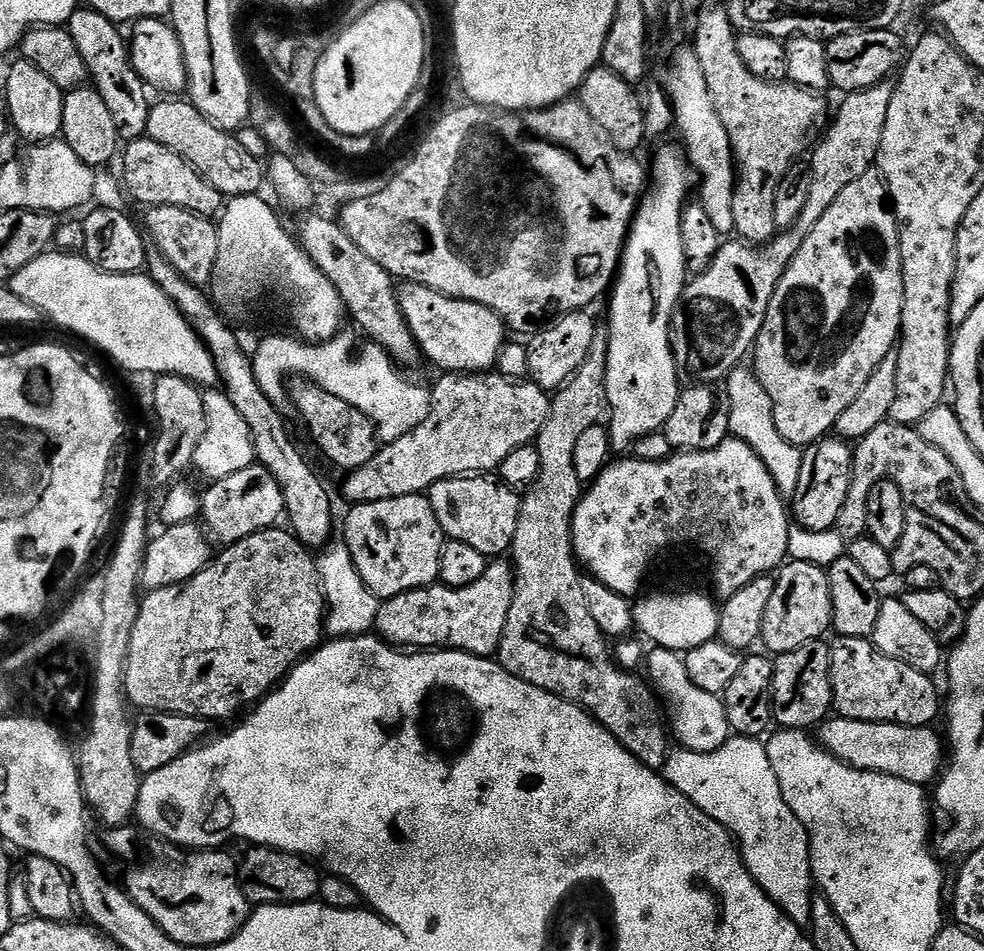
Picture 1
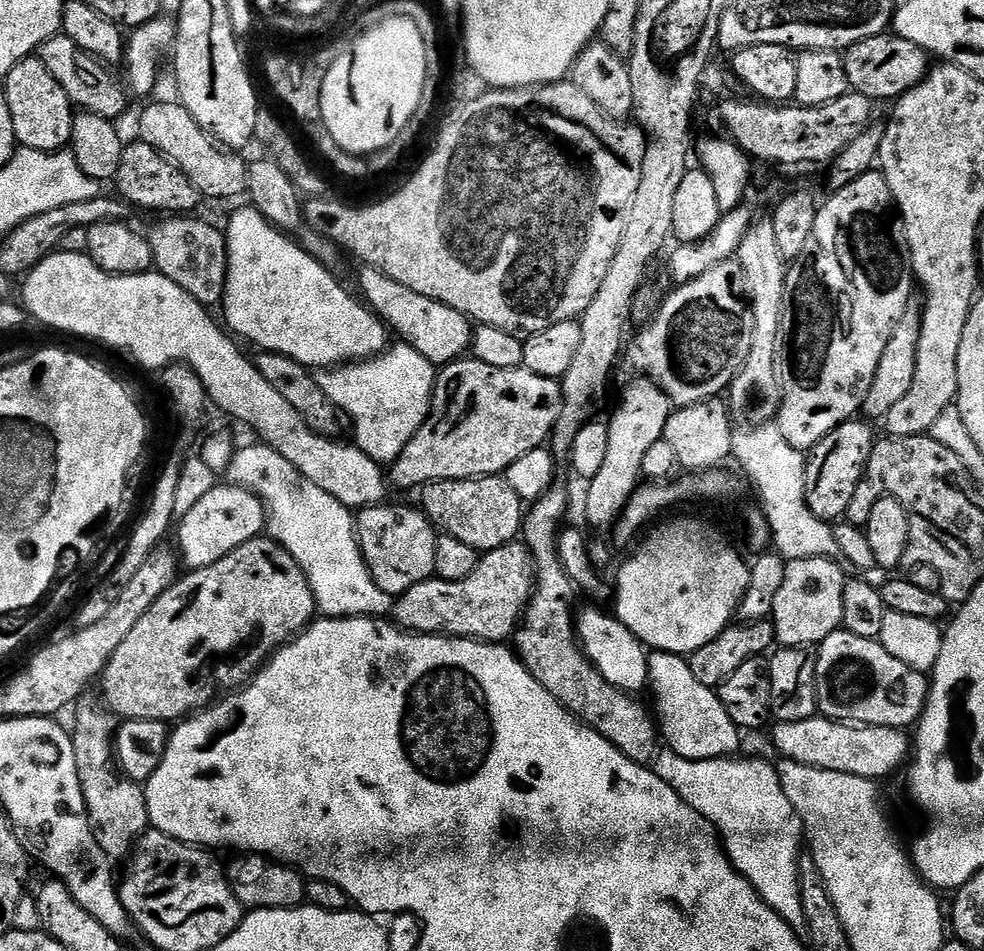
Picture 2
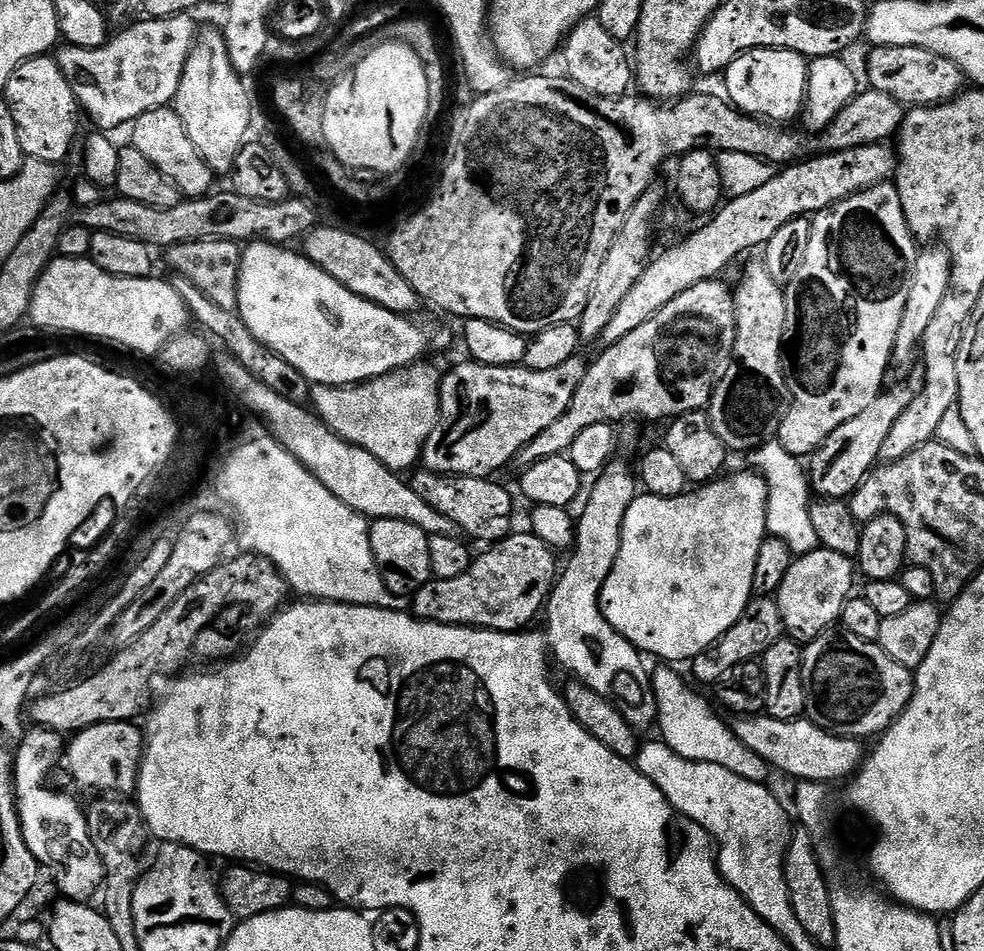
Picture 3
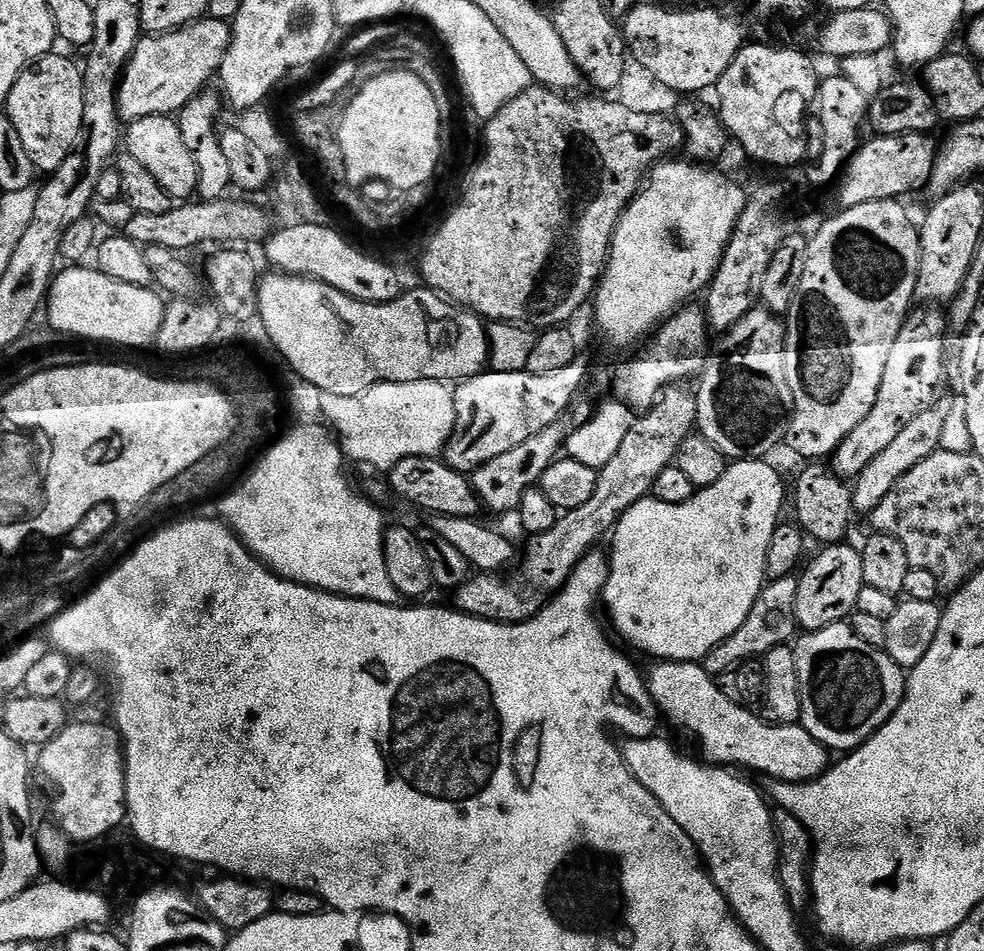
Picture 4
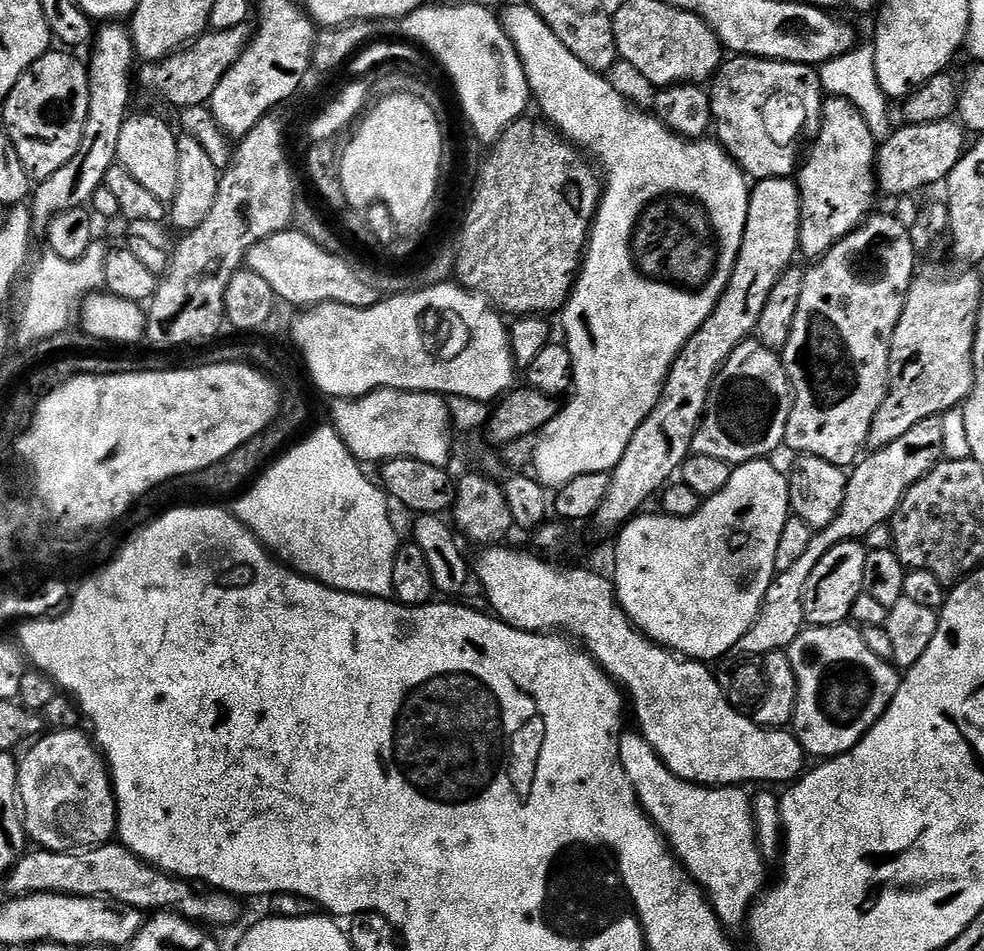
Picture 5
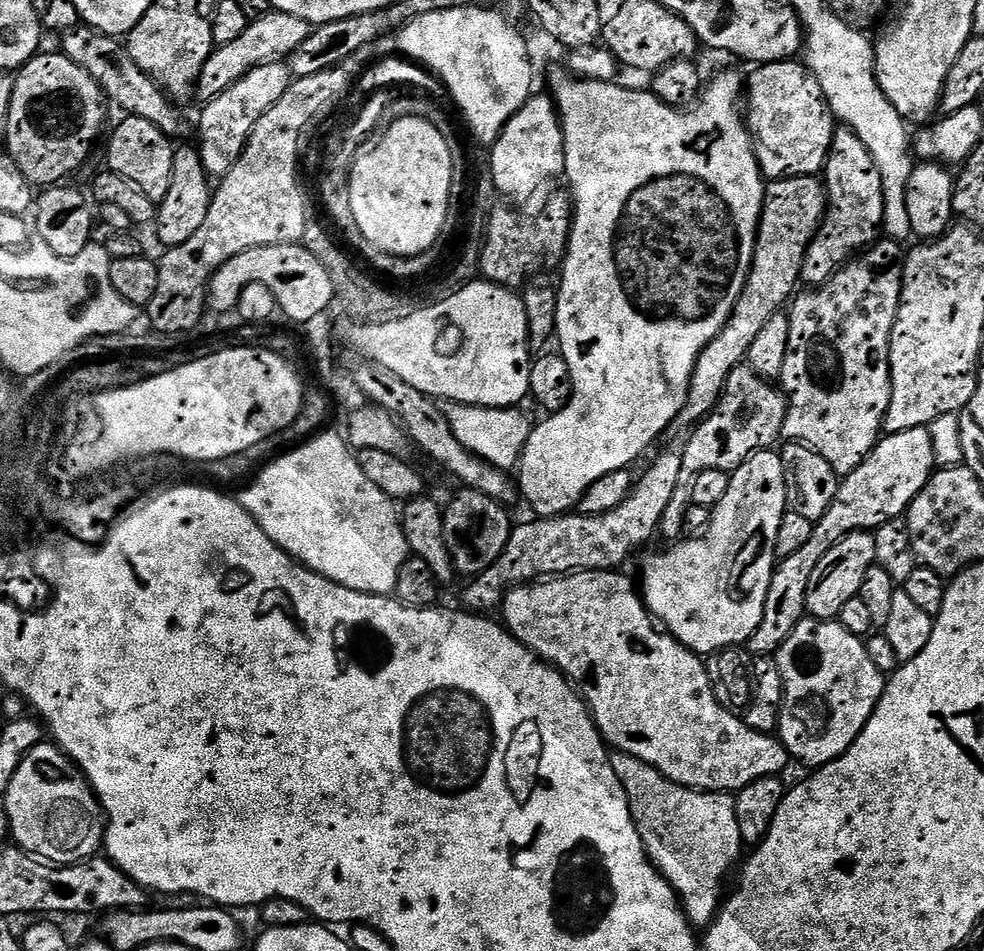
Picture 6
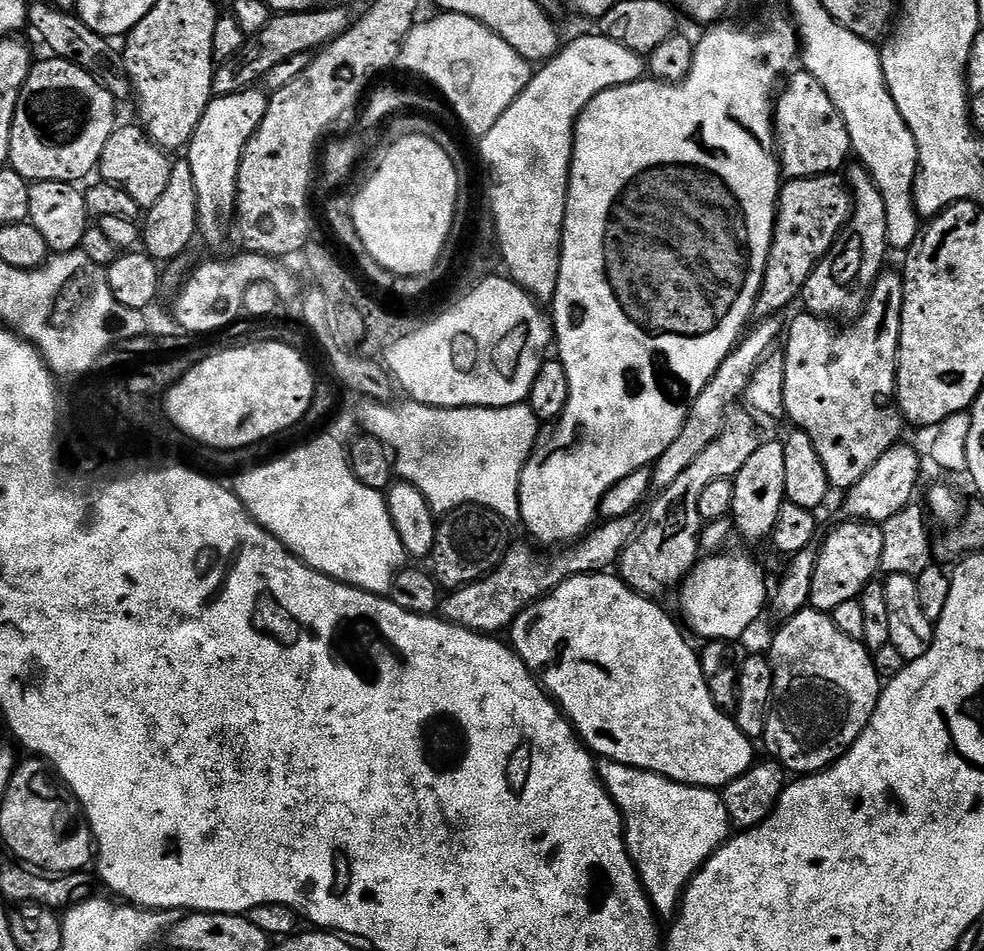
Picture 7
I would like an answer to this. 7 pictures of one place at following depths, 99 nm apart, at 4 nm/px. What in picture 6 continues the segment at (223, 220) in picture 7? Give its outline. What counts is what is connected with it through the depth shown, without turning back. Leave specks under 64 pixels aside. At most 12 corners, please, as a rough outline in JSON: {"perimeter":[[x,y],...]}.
{"perimeter":[[287,63],[263,64],[201,107],[209,177],[238,162],[258,118],[286,94]]}

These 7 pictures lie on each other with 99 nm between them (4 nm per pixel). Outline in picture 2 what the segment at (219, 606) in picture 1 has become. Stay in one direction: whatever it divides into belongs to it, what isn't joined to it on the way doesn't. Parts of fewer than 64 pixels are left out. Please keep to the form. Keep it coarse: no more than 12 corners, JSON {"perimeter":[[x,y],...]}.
{"perimeter":[[271,538],[181,575],[102,673],[121,721],[179,722],[317,615]]}

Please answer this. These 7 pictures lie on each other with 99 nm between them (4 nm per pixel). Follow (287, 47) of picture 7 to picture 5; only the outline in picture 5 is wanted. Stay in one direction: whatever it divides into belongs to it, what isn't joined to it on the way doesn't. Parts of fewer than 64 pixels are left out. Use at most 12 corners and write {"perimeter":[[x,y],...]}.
{"perimeter":[[251,23],[209,30],[138,72],[176,110],[207,105]]}

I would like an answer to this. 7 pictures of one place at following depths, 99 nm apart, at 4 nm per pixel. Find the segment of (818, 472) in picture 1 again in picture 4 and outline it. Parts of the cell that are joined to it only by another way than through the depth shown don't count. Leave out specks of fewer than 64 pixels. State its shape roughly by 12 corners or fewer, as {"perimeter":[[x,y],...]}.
{"perimeter":[[913,311],[870,414],[830,457],[855,481],[944,388],[945,313]]}

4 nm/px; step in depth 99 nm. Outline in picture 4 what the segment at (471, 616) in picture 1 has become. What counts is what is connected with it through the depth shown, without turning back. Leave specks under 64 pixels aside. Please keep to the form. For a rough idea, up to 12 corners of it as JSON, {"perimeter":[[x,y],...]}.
{"perimeter":[[667,388],[632,420],[590,502],[522,548],[513,580],[473,575],[455,607],[521,624],[651,493],[696,428]]}

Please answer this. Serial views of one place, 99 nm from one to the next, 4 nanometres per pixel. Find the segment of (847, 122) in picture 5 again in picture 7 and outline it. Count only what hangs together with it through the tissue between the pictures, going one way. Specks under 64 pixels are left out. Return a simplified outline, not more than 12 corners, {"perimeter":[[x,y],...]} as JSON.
{"perimeter":[[849,167],[848,217],[804,283],[817,318],[863,312],[890,255],[886,202]]}

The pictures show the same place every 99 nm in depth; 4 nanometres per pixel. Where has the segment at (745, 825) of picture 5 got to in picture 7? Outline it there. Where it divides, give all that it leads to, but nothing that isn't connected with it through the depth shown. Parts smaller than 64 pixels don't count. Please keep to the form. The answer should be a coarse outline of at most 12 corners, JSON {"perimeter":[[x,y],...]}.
{"perimeter":[[604,760],[652,910],[729,839],[724,797]]}

